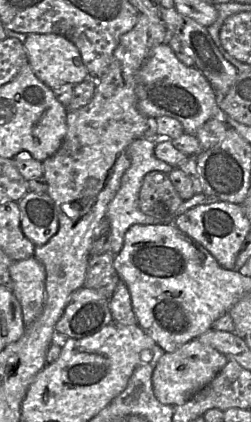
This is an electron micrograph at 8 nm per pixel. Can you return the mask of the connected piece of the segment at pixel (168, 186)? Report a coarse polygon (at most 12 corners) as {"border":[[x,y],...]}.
{"border":[[168,174],[144,176],[139,207],[173,224],[183,199]]}

